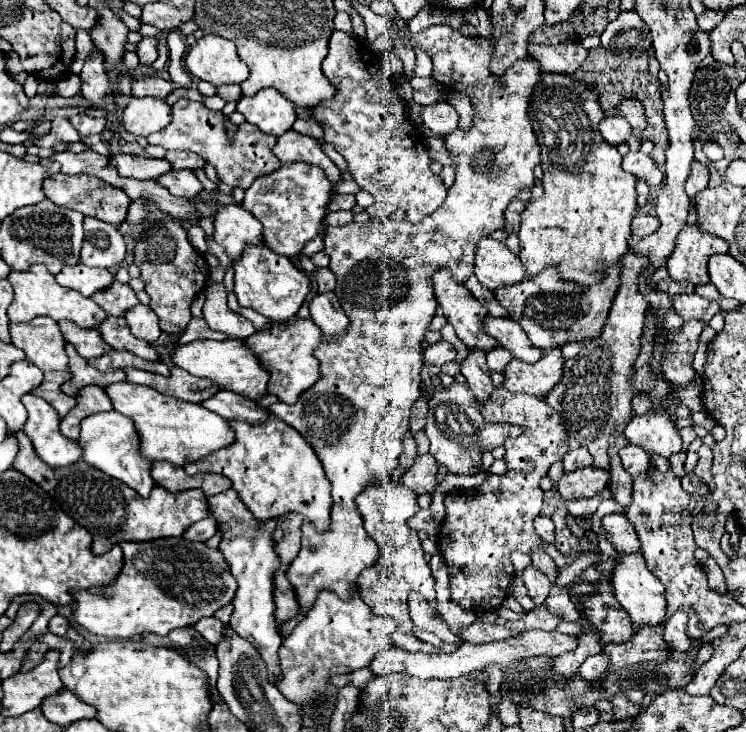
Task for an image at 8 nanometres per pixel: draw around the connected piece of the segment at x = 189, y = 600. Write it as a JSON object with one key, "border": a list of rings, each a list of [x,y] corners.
{"border":[[[183,537],[155,539],[145,543],[121,543],[125,565],[113,585],[107,587],[105,595],[99,591],[75,591],[75,619],[81,627],[95,635],[103,635],[109,639],[131,639],[141,633],[155,633],[165,637],[171,629],[195,625],[195,621],[203,617],[215,615],[221,607],[229,605],[235,597],[235,577],[227,571],[227,561],[223,561],[223,553],[219,549],[207,547],[205,543],[191,543]]]}

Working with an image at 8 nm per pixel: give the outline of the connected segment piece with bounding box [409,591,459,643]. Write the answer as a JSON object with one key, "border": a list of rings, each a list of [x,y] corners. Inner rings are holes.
{"border":[[[411,591],[409,593],[409,613],[411,613],[411,621],[419,629],[425,629],[425,631],[435,633],[443,643],[455,643],[455,641],[459,641],[459,637],[453,635],[447,629],[445,621],[441,617],[437,617],[437,615],[431,615],[431,611],[435,611],[435,609],[429,605],[429,601],[421,593],[417,593],[417,591]]]}

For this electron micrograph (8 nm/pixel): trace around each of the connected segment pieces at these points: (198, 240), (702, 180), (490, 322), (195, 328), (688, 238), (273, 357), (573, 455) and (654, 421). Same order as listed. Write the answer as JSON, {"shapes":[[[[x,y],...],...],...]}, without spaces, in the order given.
{"shapes":[[[[195,225],[187,229],[187,236],[190,243],[195,249],[201,253],[207,251],[207,244],[205,240],[205,234],[200,226]]],[[[693,161],[691,165],[691,175],[687,179],[687,185],[685,185],[685,191],[687,195],[693,199],[701,189],[705,189],[709,183],[709,169],[707,165],[699,163],[699,161]]],[[[487,317],[485,331],[491,337],[495,337],[501,347],[511,351],[517,359],[521,359],[525,363],[535,363],[535,361],[539,361],[539,357],[543,357],[543,349],[537,349],[531,345],[527,333],[523,333],[523,329],[517,321]]],[[[195,317],[195,319],[191,319],[191,323],[187,325],[185,333],[181,335],[179,345],[189,345],[191,341],[197,341],[197,339],[215,339],[215,341],[225,341],[227,335],[209,329],[209,325],[207,325],[203,319]]],[[[687,225],[679,233],[675,253],[667,259],[667,269],[673,281],[689,281],[693,285],[709,283],[707,261],[715,253],[727,253],[727,241],[701,233],[697,225]]],[[[299,317],[283,323],[271,323],[269,331],[263,333],[255,333],[251,337],[247,337],[247,345],[249,349],[253,349],[263,367],[267,367],[271,371],[271,379],[269,379],[269,393],[277,395],[281,401],[293,405],[303,391],[307,391],[311,385],[315,385],[315,381],[319,381],[321,373],[319,373],[319,361],[313,357],[313,349],[319,345],[319,337],[321,331],[313,325],[313,321],[303,321]]],[[[583,447],[571,449],[571,451],[563,457],[565,473],[575,471],[575,469],[583,469],[583,467],[589,467],[591,463],[593,463],[593,461],[591,461],[591,453],[587,453],[587,449],[583,449]]],[[[665,399],[659,409],[651,409],[645,415],[635,415],[625,427],[625,435],[633,445],[643,447],[645,451],[651,449],[665,459],[681,451],[679,431],[675,429],[667,409],[669,401]]]]}

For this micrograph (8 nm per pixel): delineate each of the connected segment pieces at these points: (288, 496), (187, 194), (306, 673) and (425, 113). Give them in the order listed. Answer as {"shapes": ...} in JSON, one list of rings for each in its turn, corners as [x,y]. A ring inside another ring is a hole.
{"shapes":[[[[271,415],[263,425],[251,425],[245,421],[229,421],[229,425],[235,431],[235,443],[203,457],[197,463],[187,463],[185,471],[189,475],[221,473],[229,477],[239,499],[261,523],[269,519],[283,519],[289,513],[301,513],[305,521],[315,525],[317,531],[327,531],[329,511],[333,505],[331,485],[313,447],[275,415]]],[[[169,171],[165,173],[163,177],[157,179],[161,185],[165,185],[169,189],[171,195],[175,197],[181,197],[181,199],[189,199],[189,201],[195,201],[199,197],[199,193],[203,191],[203,185],[199,183],[199,179],[195,177],[193,171]]],[[[351,587],[351,599],[347,601],[339,599],[331,591],[321,591],[305,619],[293,629],[291,637],[283,639],[283,645],[279,649],[279,691],[301,707],[315,701],[317,695],[325,693],[331,675],[369,667],[377,653],[391,649],[391,635],[395,629],[397,623],[393,619],[377,617],[375,613],[371,613],[371,609],[367,609],[365,601],[359,597],[359,587]]],[[[441,101],[441,103],[433,103],[433,105],[423,107],[421,119],[423,119],[425,127],[429,127],[433,133],[449,135],[451,131],[457,129],[459,113],[447,101]]]]}

